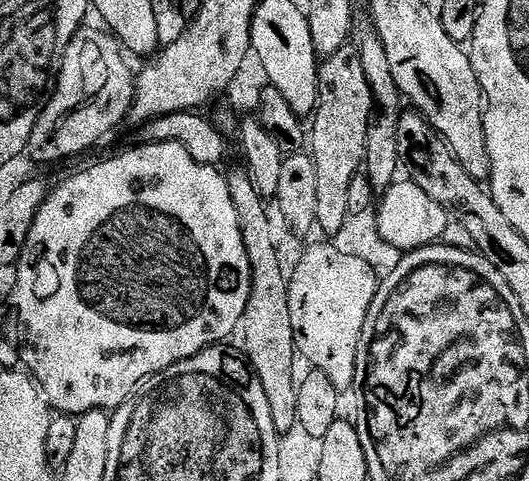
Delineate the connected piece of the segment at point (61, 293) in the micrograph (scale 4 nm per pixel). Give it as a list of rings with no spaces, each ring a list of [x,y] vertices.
[[[178,142],[151,143],[128,149],[106,162],[97,162],[79,171],[74,178],[67,179],[58,190],[56,187],[50,193],[39,208],[29,233],[29,244],[16,267],[17,310],[21,313],[21,322],[25,325],[30,344],[42,354],[36,377],[50,407],[74,416],[90,414],[92,410],[113,412],[116,406],[123,405],[125,401],[128,403],[155,375],[163,373],[175,358],[185,362],[187,355],[193,351],[232,339],[229,337],[233,329],[242,325],[252,292],[252,264],[245,247],[243,214],[241,216],[237,211],[237,202],[229,191],[228,180],[220,174],[221,170],[216,165],[193,159],[188,148]]]

